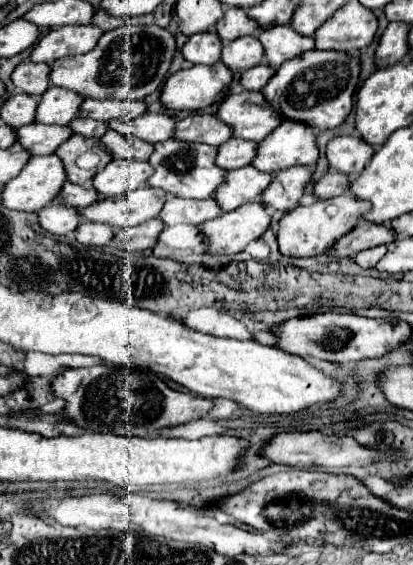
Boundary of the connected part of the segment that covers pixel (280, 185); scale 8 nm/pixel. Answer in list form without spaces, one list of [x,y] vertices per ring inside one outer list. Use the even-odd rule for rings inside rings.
[[[307,167],[283,169],[273,175],[271,183],[261,193],[261,203],[269,209],[287,211],[299,203],[303,189],[309,181],[311,181],[311,171]]]

